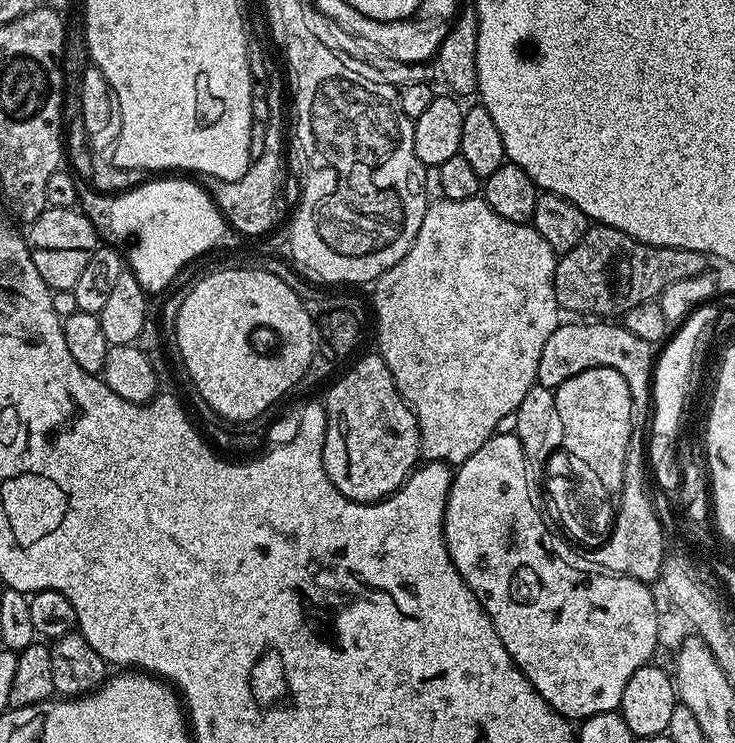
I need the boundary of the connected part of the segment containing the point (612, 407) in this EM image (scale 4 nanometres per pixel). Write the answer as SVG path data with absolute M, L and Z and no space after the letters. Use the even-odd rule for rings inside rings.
M591 368L574 374L574 378L566 378L554 390L558 414L562 417L563 450L574 458L583 458L591 465L594 474L612 485L620 485L624 472L630 467L628 447L633 447L632 440L632 391L626 386L626 378L613 368Z

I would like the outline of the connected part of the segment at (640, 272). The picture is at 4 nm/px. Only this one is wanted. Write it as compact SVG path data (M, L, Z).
M605 224L589 226L582 242L574 250L563 253L557 259L554 274L554 294L565 313L577 312L580 318L622 318L634 306L647 300L655 300L668 284L682 282L686 278L705 275L709 271L709 257L703 252L682 250L681 248L655 248L652 244L643 244L627 236L622 230Z

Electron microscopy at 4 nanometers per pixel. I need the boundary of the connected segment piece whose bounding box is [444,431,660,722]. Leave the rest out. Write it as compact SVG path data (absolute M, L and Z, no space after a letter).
M501 431L494 434L466 462L462 462L454 472L452 489L446 502L446 514L444 515L444 537L446 547L458 574L462 574L464 581L470 586L470 590L478 598L478 602L486 610L486 614L492 619L494 630L498 630L498 638L502 638L502 646L510 654L510 658L522 670L534 690L546 698L548 705L558 714L568 717L569 721L579 722L603 712L617 711L622 702L622 690L626 690L626 682L630 682L634 670L649 663L656 652L656 643L660 640L660 616L656 613L656 600L647 583L643 580L635 580L629 576L613 574L607 570L591 570L583 572L572 564L567 564L560 556L555 556L548 549L548 528L544 525L544 516L540 513L537 497L530 494L530 482L526 482L526 458L522 450L522 442L511 431Z

